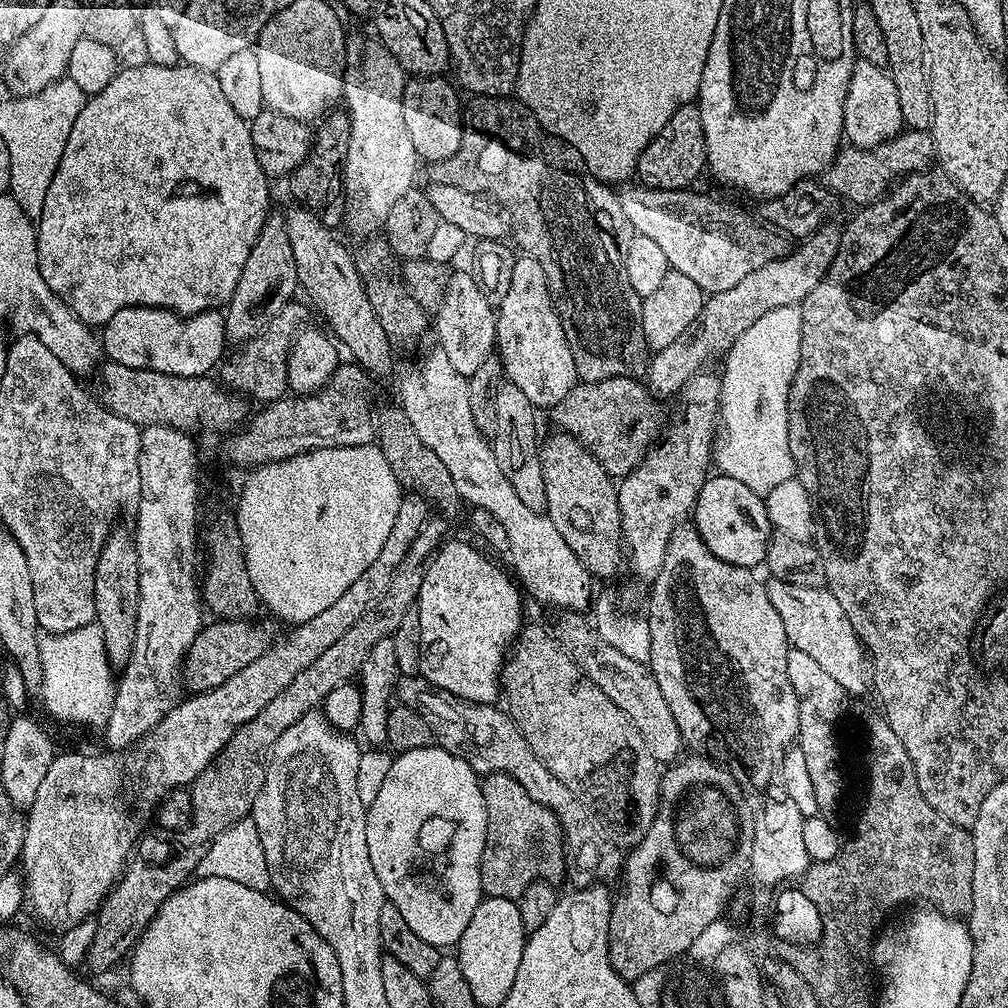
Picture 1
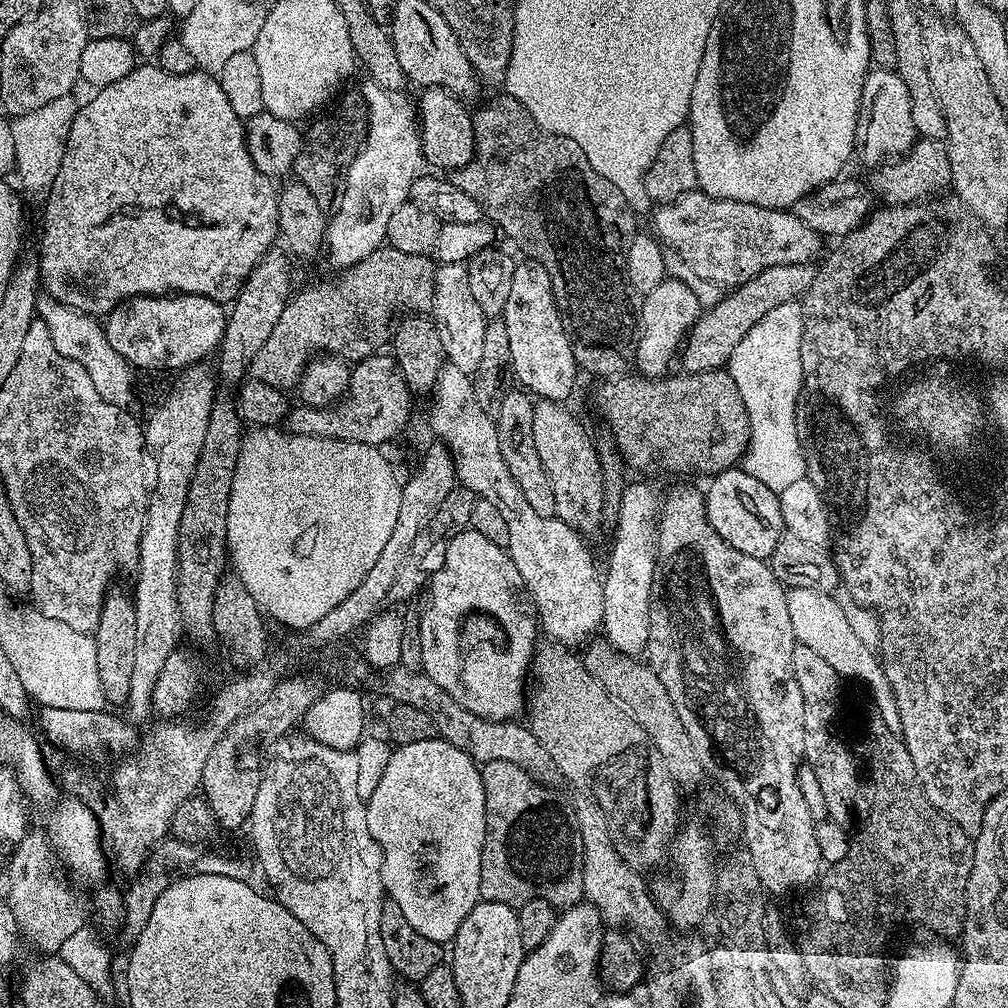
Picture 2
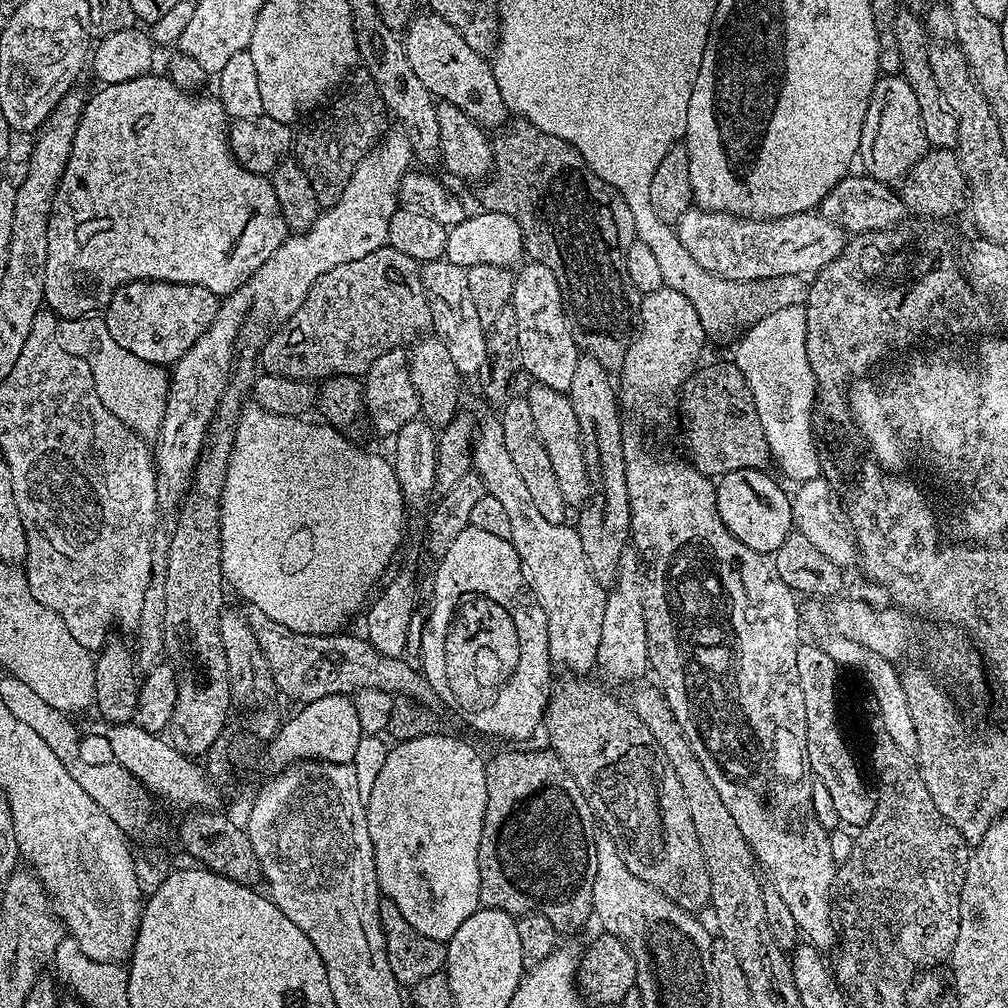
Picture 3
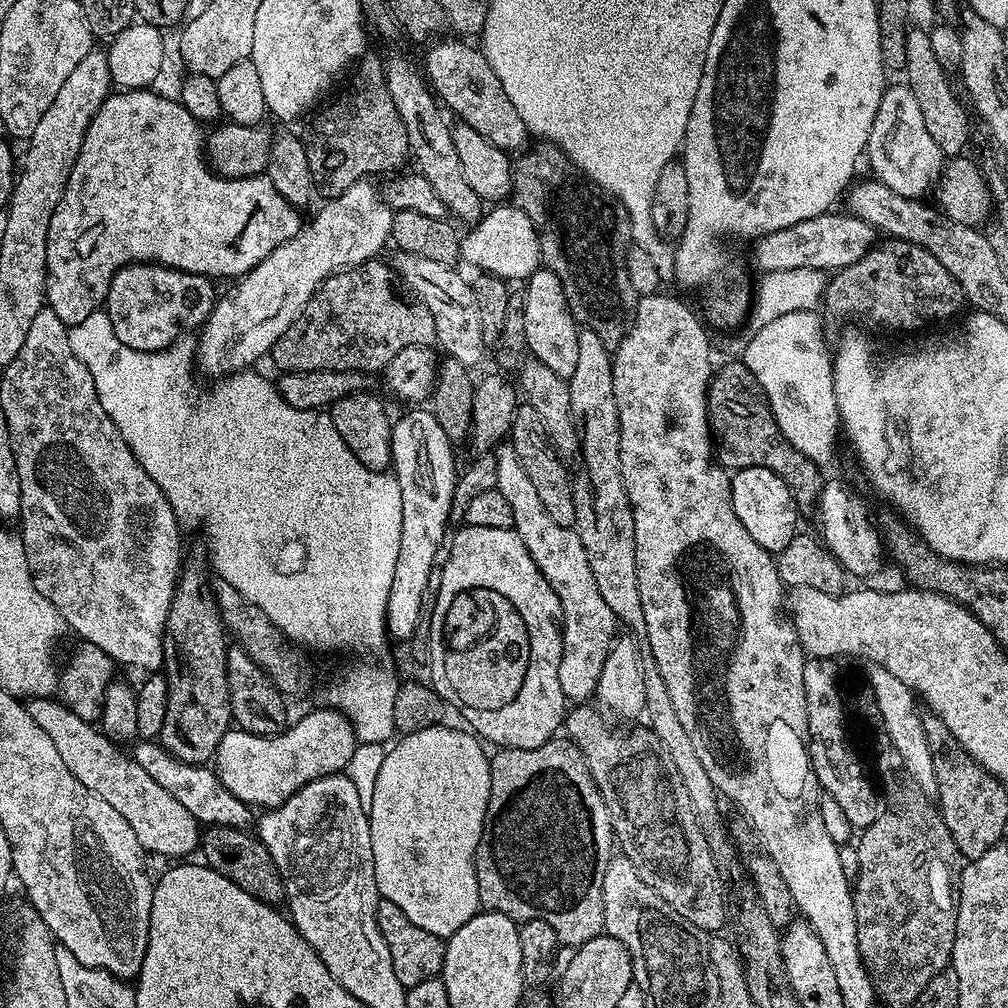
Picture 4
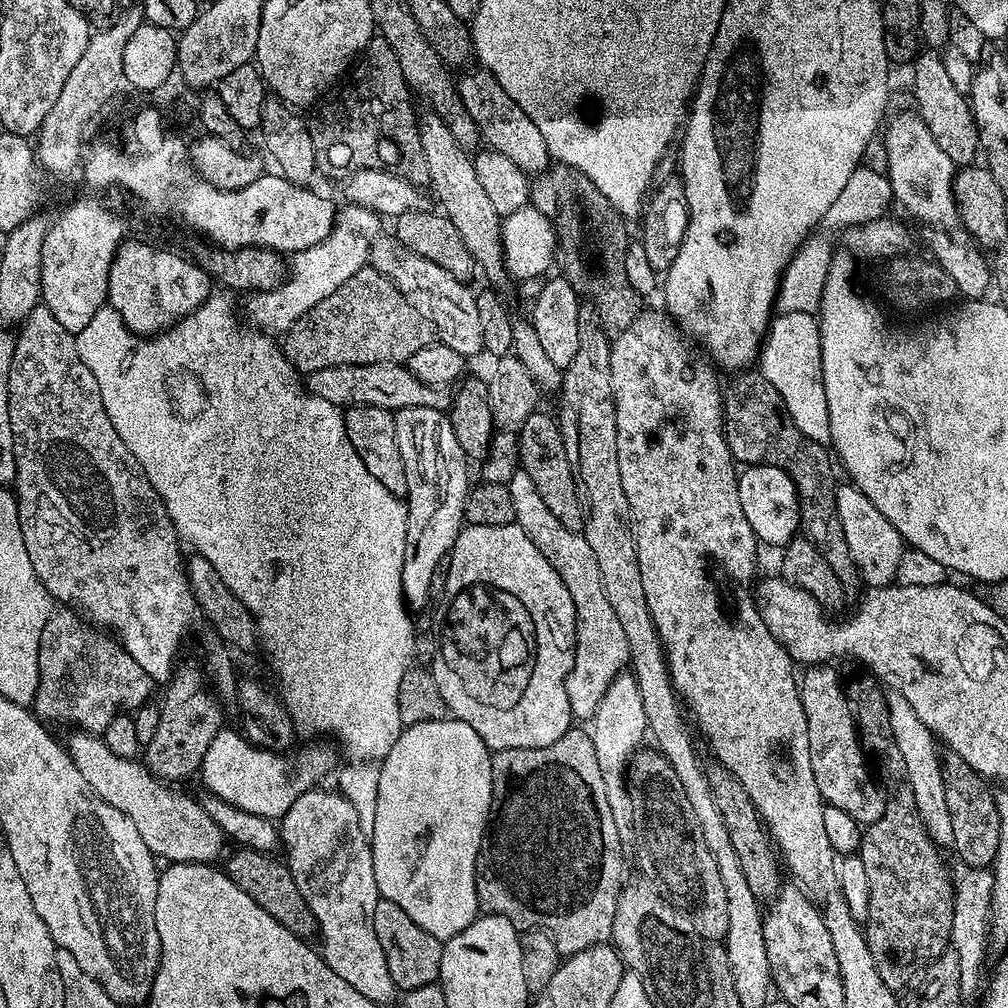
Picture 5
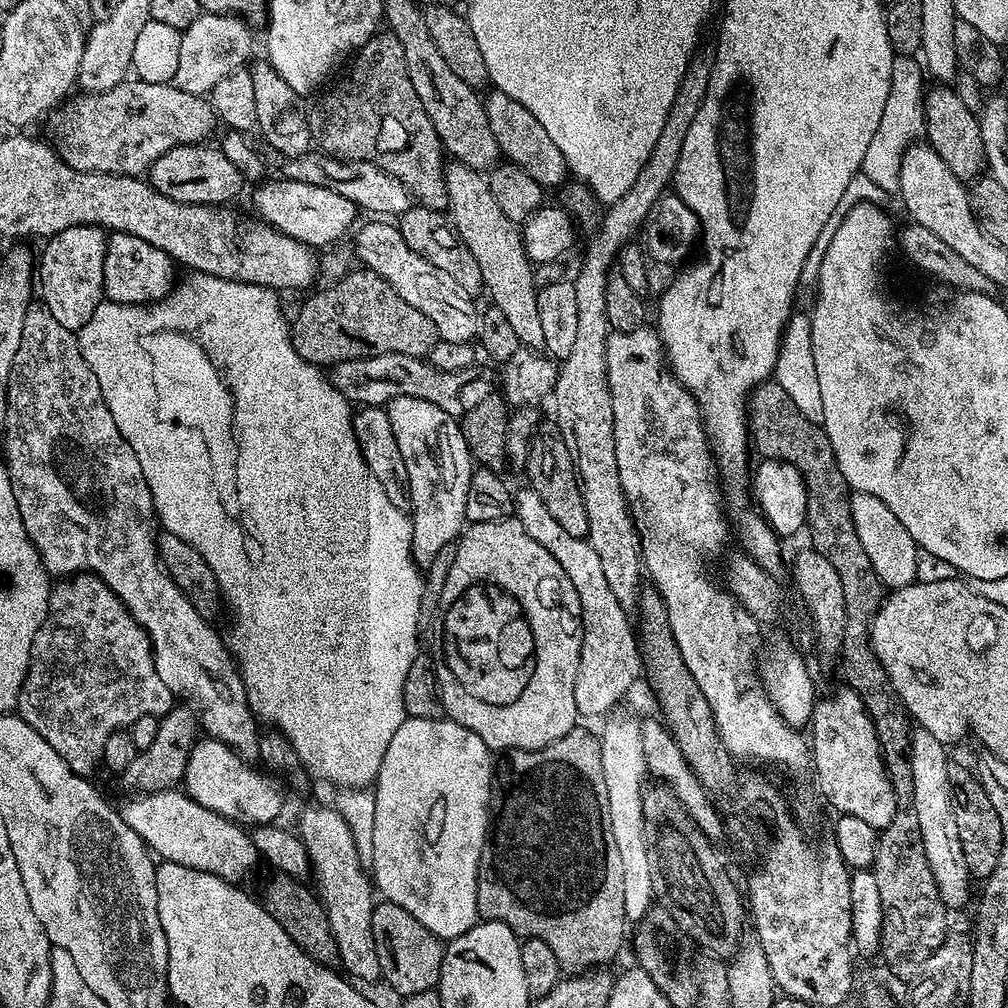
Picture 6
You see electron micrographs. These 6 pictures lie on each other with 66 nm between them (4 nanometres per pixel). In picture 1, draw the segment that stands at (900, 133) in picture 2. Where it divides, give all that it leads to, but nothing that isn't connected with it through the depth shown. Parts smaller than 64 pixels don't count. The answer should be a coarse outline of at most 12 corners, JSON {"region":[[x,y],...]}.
{"region":[[853,63],[845,139],[872,148],[903,131],[885,69]]}

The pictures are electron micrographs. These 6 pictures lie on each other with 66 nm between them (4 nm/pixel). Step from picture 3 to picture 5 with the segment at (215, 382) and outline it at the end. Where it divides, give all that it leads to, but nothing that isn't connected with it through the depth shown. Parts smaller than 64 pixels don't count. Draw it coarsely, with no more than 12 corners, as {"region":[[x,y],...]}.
{"region":[[347,203],[287,276],[247,297],[255,327],[282,334],[368,264],[381,217]]}

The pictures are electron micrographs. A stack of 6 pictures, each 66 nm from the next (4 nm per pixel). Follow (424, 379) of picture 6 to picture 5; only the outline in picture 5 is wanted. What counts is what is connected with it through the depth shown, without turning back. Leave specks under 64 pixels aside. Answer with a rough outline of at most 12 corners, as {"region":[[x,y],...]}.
{"region":[[390,362],[326,366],[306,387],[339,404],[451,409],[447,387]]}

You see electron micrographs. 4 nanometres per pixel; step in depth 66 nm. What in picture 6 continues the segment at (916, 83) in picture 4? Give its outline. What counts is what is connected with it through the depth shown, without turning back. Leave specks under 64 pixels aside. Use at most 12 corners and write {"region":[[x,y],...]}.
{"region":[[955,87],[924,93],[926,140],[951,173],[985,171],[977,113]]}

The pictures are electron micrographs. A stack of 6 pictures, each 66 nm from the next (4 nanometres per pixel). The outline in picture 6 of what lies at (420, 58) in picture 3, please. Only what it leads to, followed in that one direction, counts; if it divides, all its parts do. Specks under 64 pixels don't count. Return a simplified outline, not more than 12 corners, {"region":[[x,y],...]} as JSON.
{"region":[[492,90],[482,101],[494,142],[541,188],[569,179],[542,122]]}

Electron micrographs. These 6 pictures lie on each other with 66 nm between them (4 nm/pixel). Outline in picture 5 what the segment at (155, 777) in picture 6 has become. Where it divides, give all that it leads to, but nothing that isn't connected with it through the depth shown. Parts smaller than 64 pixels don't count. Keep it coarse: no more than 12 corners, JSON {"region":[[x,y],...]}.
{"region":[[199,663],[173,671],[142,763],[195,777],[225,727]]}

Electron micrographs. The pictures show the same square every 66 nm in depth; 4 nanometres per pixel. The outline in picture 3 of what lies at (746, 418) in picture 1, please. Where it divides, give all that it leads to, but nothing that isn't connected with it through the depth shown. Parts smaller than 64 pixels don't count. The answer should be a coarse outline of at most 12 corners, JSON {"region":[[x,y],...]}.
{"region":[[794,305],[739,337],[771,459],[821,475],[806,314]]}

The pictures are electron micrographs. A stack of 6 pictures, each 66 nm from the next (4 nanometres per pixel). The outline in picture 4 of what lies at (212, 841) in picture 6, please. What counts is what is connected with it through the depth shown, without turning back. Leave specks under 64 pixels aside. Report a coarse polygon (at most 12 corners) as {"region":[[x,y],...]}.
{"region":[[26,707],[66,770],[130,822],[145,853],[188,858],[200,821],[95,723]]}

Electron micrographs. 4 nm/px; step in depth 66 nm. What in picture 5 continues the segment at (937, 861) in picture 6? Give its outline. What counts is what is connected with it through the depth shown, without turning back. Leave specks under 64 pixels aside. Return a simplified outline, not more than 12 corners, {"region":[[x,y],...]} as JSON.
{"region":[[902,694],[887,697],[890,730],[936,845],[951,846],[942,752]]}

